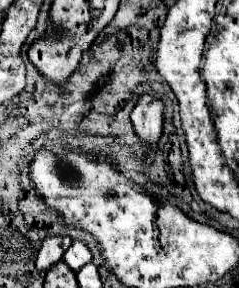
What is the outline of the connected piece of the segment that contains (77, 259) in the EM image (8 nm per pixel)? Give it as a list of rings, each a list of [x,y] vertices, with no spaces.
[[[73,241],[73,245],[65,251],[65,255],[63,255],[63,259],[65,259],[65,263],[73,269],[73,271],[79,271],[85,263],[89,263],[91,261],[91,251],[89,251],[89,247],[83,243],[83,241]]]

